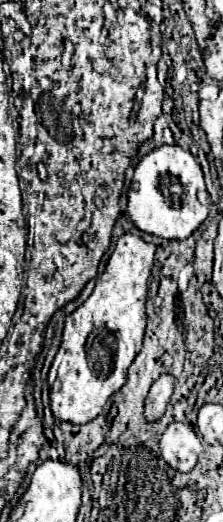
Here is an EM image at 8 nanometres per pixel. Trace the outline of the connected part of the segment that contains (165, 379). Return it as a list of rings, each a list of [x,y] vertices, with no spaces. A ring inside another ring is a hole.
[[[162,374],[160,378],[154,380],[154,384],[148,392],[148,398],[146,398],[146,406],[144,406],[146,420],[154,422],[154,420],[162,418],[162,414],[170,402],[172,388],[174,388],[174,376],[172,374]]]

